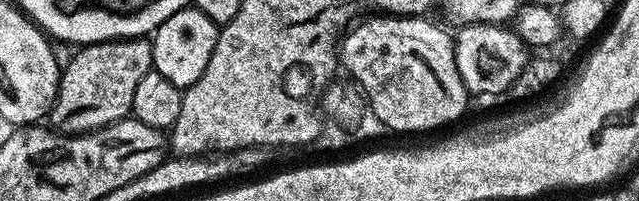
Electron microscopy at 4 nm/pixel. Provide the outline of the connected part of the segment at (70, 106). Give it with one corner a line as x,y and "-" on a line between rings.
131,37
119,41
100,41
95,45
82,45
70,56
61,71
61,82
57,85
57,98
49,111
48,124
61,135
82,135
101,129
130,116
135,87
139,79
153,69
153,43
149,37

